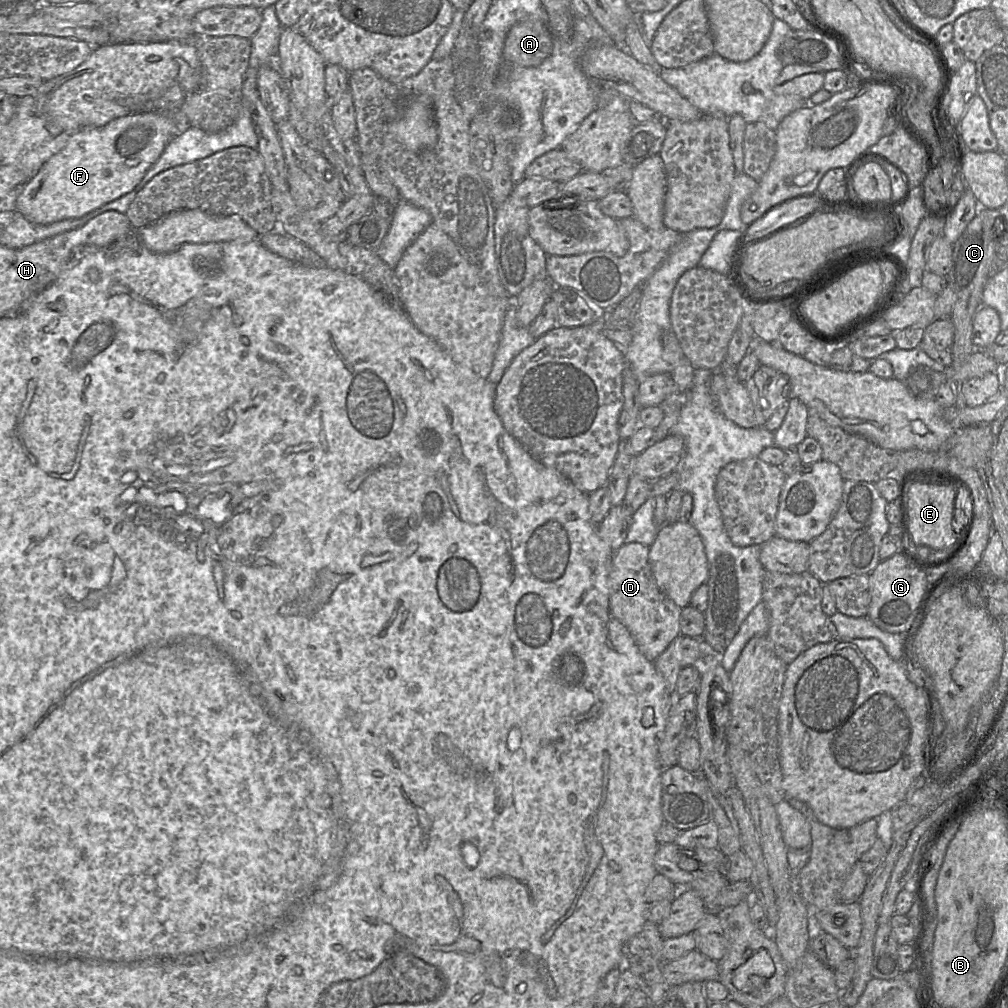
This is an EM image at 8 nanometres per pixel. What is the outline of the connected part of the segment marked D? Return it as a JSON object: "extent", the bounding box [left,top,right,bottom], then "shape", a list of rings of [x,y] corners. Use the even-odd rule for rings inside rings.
{"extent":[607,542,681,662],"shape":[[[638,542],[622,544],[610,561],[607,586],[611,613],[629,630],[643,656],[654,662],[680,635],[681,608],[658,588],[650,569],[649,547]]]}

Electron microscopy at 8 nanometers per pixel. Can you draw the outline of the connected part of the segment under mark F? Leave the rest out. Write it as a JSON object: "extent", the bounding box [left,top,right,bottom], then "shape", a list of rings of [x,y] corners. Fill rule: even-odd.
{"extent":[16,112,178,224],"shape":[[[160,112],[129,114],[118,117],[104,126],[79,129],[32,179],[17,190],[16,210],[39,224],[84,216],[132,191],[178,133],[178,122],[170,115]]]}

